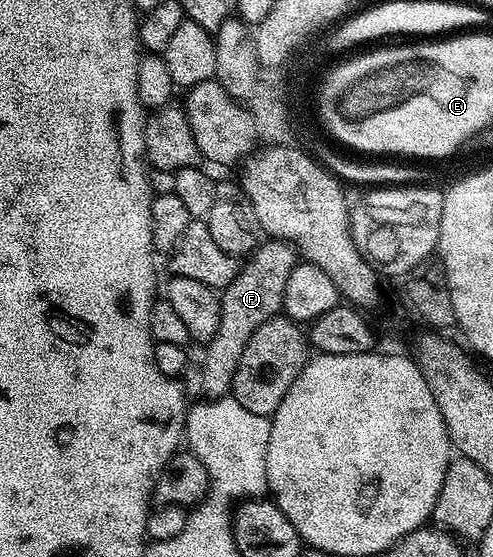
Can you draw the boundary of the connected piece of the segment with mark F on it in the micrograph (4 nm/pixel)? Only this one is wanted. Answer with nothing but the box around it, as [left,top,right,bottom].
[203,238,297,397]

